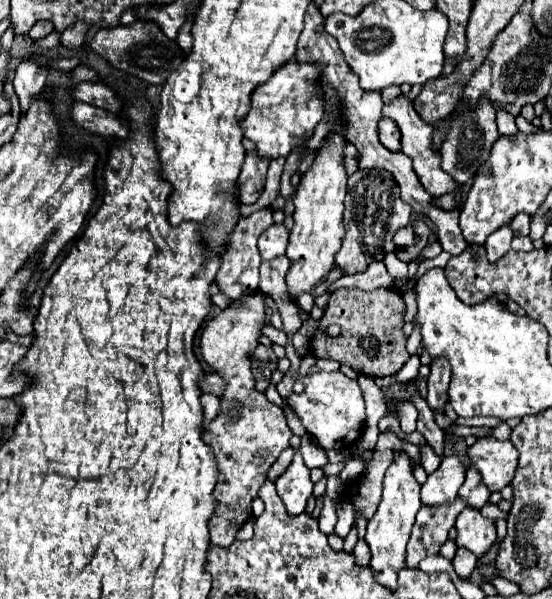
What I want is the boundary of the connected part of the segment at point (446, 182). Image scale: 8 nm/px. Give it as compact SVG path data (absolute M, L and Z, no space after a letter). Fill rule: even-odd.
M399 94L399 96L393 98L391 102L387 102L387 104L383 106L383 116L395 120L395 124L399 126L399 130L401 130L401 152L407 154L407 156L413 160L413 170L417 172L417 176L419 176L423 188L425 188L433 198L435 198L435 196L439 198L439 196L447 194L449 190L455 192L457 188L461 188L457 182L451 180L451 176L445 176L445 172L441 170L441 156L439 156L439 152L433 152L433 148L431 148L433 126L425 124L425 122L419 118L419 114L415 112L413 102L411 102L411 98L409 98L407 94Z

